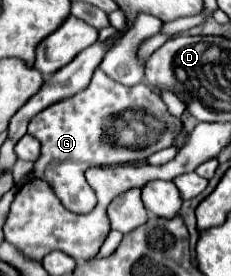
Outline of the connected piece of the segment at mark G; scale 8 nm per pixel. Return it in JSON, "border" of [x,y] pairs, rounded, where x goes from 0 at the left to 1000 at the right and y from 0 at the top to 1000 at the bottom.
{"border":[[[411,254],[394,304],[307,355],[281,355],[177,399],[134,442],[117,486],[177,514],[177,565],[152,587],[152,645],[203,652],[273,746],[307,768],[385,768],[420,717],[359,652],[359,623],[394,601],[515,594],[558,580],[628,580],[706,536],[749,529],[784,435],[723,406],[714,370],[636,304],[532,312],[481,290],[446,254]]]}

